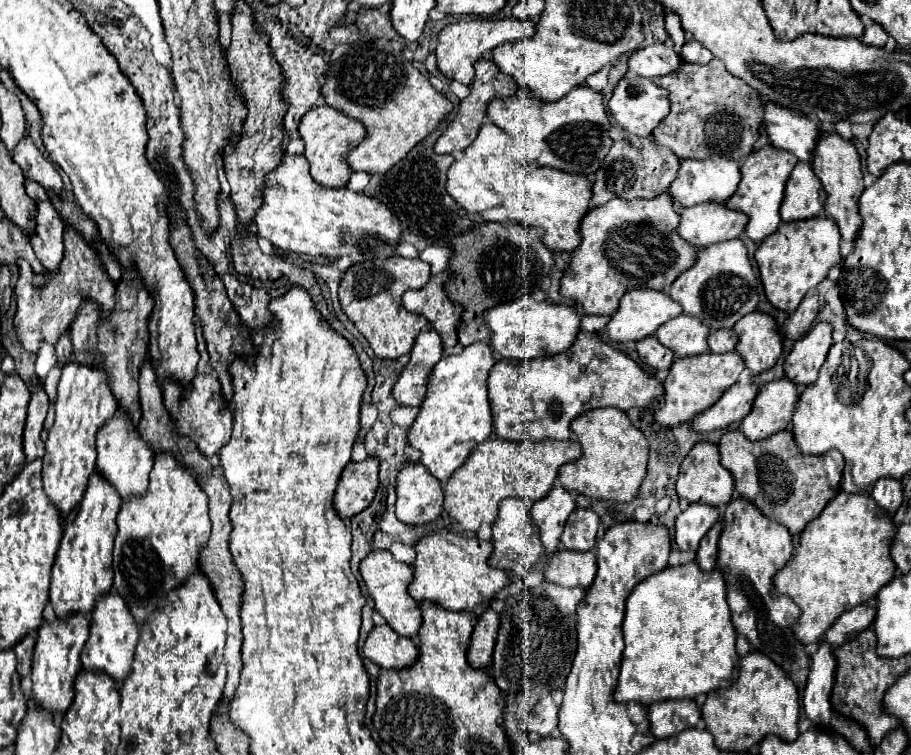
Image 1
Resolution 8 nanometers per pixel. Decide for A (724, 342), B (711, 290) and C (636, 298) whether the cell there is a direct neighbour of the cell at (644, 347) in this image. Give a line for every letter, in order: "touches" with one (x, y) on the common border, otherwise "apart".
A: apart
B: apart
C: touches (643, 338)

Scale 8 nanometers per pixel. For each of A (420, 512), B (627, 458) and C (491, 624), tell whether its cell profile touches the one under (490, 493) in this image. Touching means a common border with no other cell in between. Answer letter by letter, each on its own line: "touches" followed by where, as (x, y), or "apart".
A: touches (443, 500)
B: touches (573, 460)
C: apart

